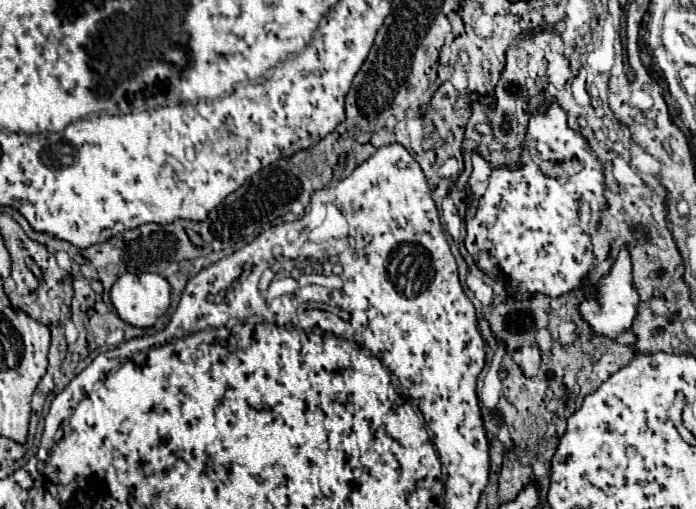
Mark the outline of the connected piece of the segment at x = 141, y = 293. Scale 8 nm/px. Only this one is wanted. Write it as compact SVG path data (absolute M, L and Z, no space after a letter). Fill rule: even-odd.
M123 274L111 288L111 302L121 320L149 328L167 312L169 290L169 282L159 274Z

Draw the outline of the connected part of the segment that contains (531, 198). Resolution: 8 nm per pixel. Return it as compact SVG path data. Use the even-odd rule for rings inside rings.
M549 102L541 114L533 114L529 118L529 128L521 146L519 162L521 168L517 170L509 170L507 166L495 168L481 154L473 152L473 172L467 188L471 194L471 186L485 186L485 192L479 196L477 208L469 208L465 212L465 246L469 254L475 258L475 262L483 252L489 254L499 272L497 276L505 280L509 300L531 300L537 294L555 298L573 290L585 290L587 272L595 262L591 234L599 228L601 214L603 210L607 210L605 176L599 158L591 154L587 140L579 132L569 128L567 112L557 102ZM561 162L573 162L573 172L559 172L555 164Z

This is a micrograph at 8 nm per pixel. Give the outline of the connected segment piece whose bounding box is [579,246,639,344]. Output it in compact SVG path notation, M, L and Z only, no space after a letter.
M623 246L619 250L615 264L609 268L607 274L601 276L601 280L593 286L593 290L595 290L595 294L585 292L585 300L579 304L579 314L583 316L583 320L593 328L595 334L609 336L613 342L623 342L623 344L635 342L635 334L633 334L631 326L637 316L639 294L633 284L633 264L631 264L627 246Z

